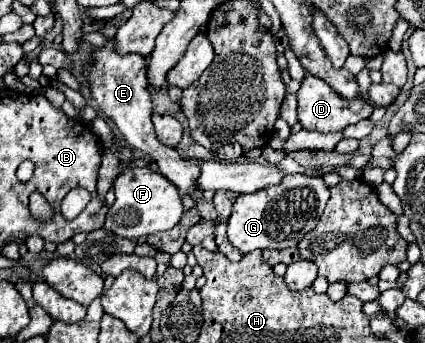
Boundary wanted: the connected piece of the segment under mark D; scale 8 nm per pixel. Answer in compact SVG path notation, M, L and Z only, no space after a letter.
M306 73L306 79L302 81L302 87L298 91L298 119L302 129L318 131L318 133L330 133L330 131L342 131L348 125L354 125L362 119L368 119L372 115L374 107L366 99L344 99L340 97L332 87L328 87L326 81Z

